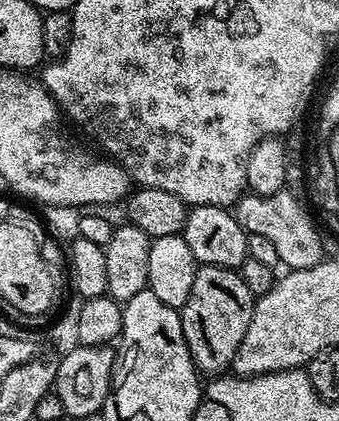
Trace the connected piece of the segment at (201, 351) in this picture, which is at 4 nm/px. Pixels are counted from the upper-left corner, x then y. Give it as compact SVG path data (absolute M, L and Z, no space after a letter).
M200 266L197 269L190 296L186 296L186 304L179 307L182 336L186 336L186 348L197 371L216 376L231 367L242 344L242 336L250 326L253 301L250 289L246 288L236 270L221 266Z

